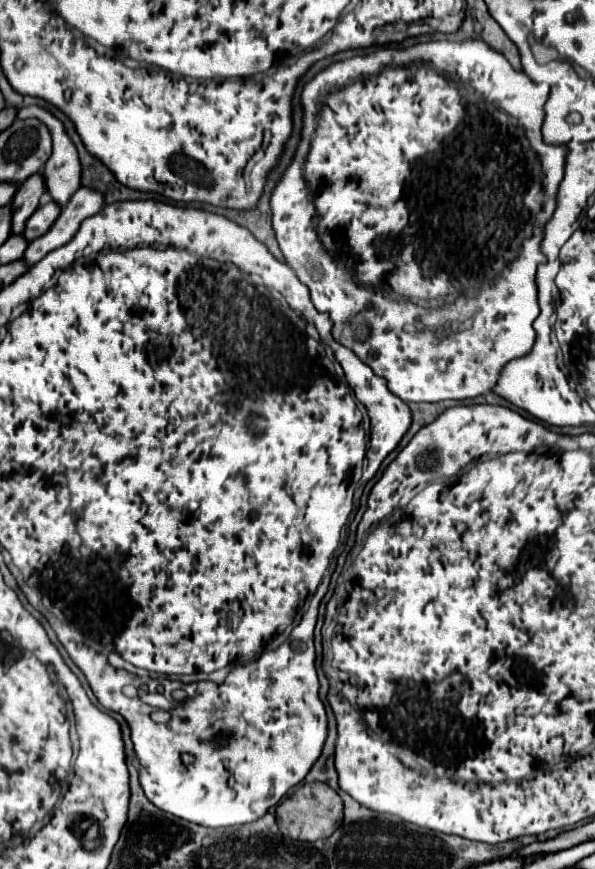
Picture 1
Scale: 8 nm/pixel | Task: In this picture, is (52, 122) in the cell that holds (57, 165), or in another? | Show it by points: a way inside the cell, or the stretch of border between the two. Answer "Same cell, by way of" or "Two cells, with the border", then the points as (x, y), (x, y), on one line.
Same cell, by way of (59, 158)

